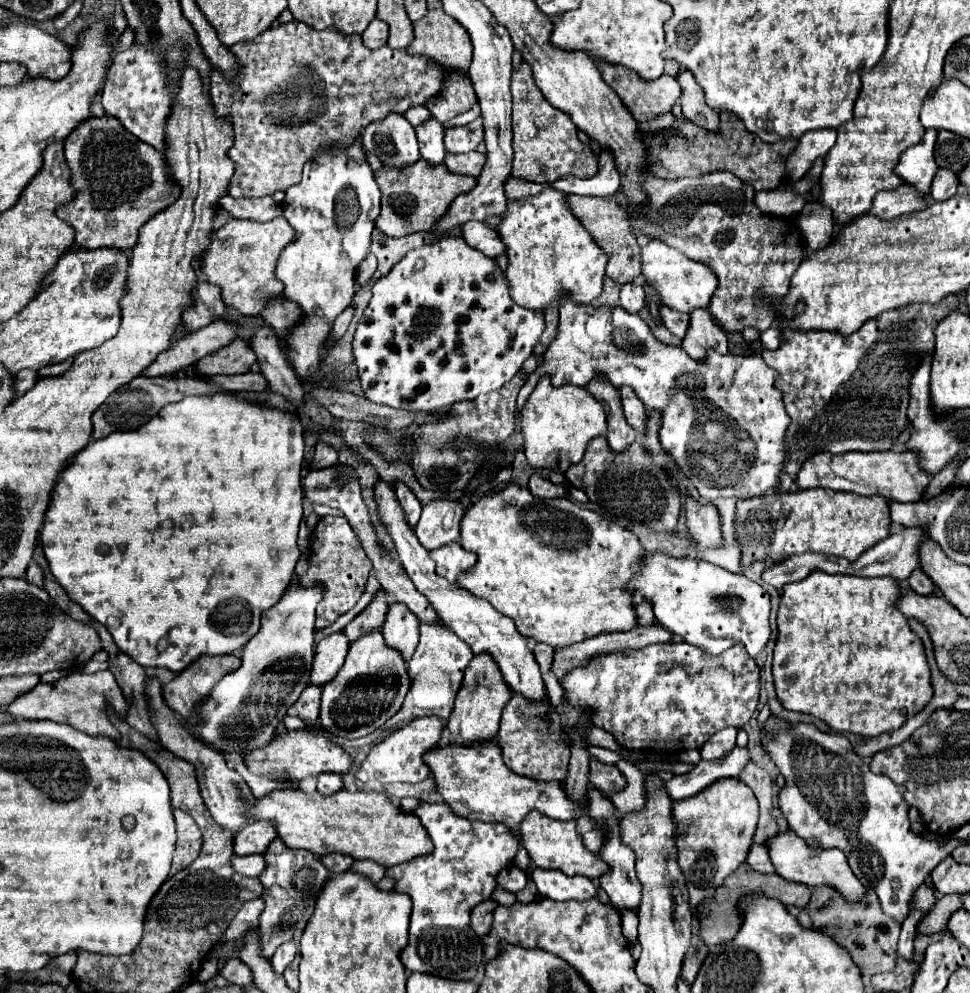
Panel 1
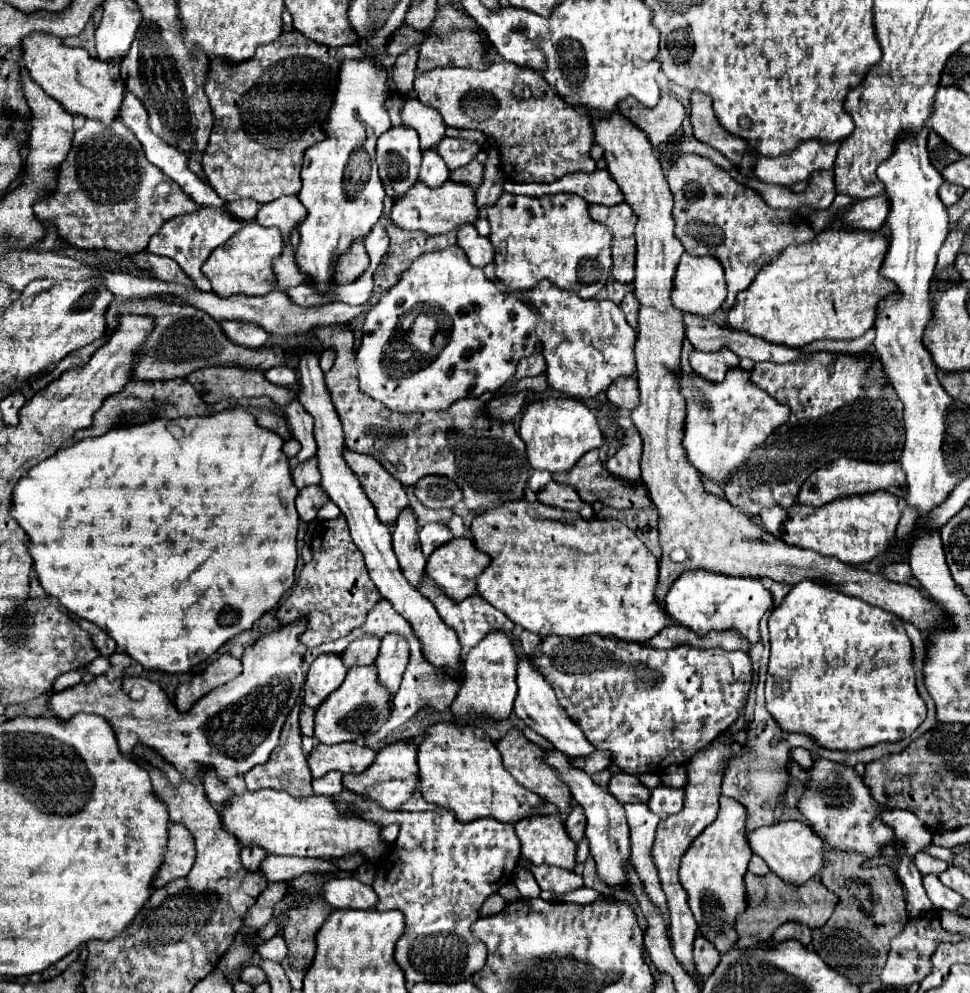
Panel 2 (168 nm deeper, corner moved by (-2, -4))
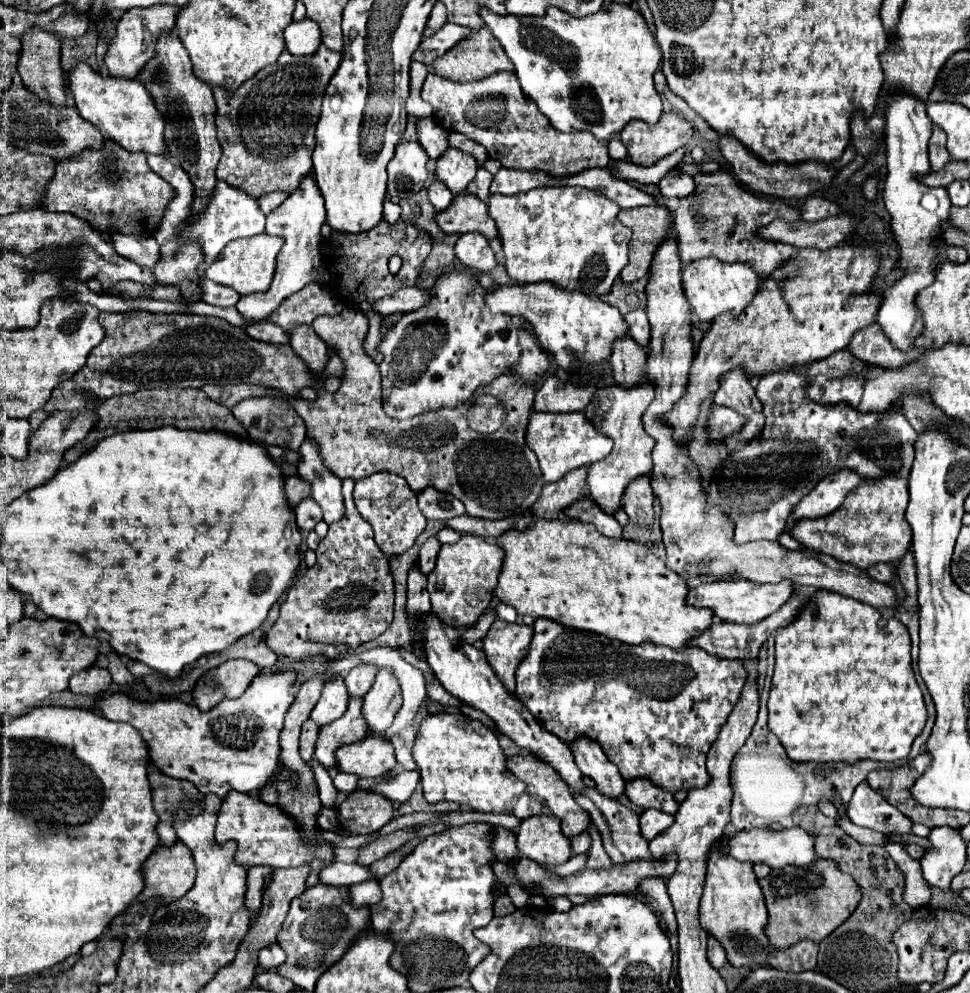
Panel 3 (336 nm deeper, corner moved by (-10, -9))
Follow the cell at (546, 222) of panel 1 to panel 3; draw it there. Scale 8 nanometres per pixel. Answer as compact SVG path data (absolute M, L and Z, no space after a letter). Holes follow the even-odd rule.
M539 187L519 195L491 195L489 215L495 219L503 253L505 253L505 269L509 277L517 283L537 283L537 281L553 281L565 289L587 293L589 297L601 297L609 293L613 281L627 265L627 243L631 239L631 231L621 225L617 219L619 207L597 195L595 191L583 187Z

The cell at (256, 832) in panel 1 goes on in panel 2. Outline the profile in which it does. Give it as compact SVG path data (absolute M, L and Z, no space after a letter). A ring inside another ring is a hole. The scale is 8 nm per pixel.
M243 848L241 850L241 864L249 872L259 872L259 864L265 860L267 852L263 848Z

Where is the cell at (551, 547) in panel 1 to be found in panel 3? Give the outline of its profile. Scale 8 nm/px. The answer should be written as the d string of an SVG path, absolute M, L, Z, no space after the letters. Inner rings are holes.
M535 519L527 529L519 531L519 529L509 529L505 531L499 539L497 539L499 547L505 551L505 563L503 563L503 571L501 571L501 577L499 577L499 585L495 587L495 597L501 601L501 603L507 603L511 607L515 607L515 611L523 617L523 615L529 615L533 619L551 619L563 627L569 627L569 629L581 629L581 631L593 631L593 633L599 633L599 635L605 635L609 639L619 639L623 643L629 643L629 645L639 645L641 641L651 641L655 645L667 645L671 649L681 649L689 639L697 637L699 633L703 633L711 623L713 623L713 613L711 609L695 609L695 607L689 607L685 605L685 597L687 597L687 583L681 575L677 575L675 571L667 571L667 565L655 557L651 553L651 549L639 541L631 541L631 539L611 539L611 537L605 537L601 535L593 523L581 523L579 519L569 519L567 523L563 523L561 519Z

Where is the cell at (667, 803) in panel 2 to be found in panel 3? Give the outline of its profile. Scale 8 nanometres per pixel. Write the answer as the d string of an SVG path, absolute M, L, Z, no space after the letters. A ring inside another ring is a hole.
M647 809L641 813L641 831L647 841L651 841L655 835L663 833L663 829L671 827L675 821L673 815L657 811L657 809Z

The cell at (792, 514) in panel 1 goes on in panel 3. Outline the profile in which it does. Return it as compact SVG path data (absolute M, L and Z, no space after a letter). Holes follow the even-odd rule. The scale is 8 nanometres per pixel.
M879 477L873 479L873 483L863 483L849 492L835 513L819 519L797 521L789 533L805 549L831 555L833 559L851 563L865 571L875 563L899 561L911 547L911 527L905 519L908 503L907 478Z

